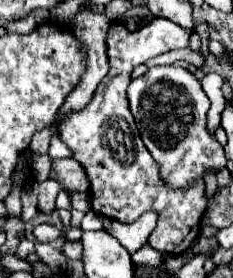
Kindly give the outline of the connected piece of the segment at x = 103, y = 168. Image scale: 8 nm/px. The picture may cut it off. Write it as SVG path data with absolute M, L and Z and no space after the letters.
M155 17L149 25L135 33L129 31L123 23L115 21L107 35L107 55L111 61L111 71L99 83L91 103L77 113L65 115L59 125L59 137L67 143L67 147L73 151L73 157L83 165L89 177L93 211L121 223L133 223L145 211L157 211L159 221L147 243L155 251L165 255L185 253L199 237L199 221L207 207L205 183L201 179L195 179L193 185L179 191L173 191L165 185L155 159L139 137L137 125L129 111L125 89L131 83L133 67L167 51L189 47L189 37L191 31L179 27L169 19Z

